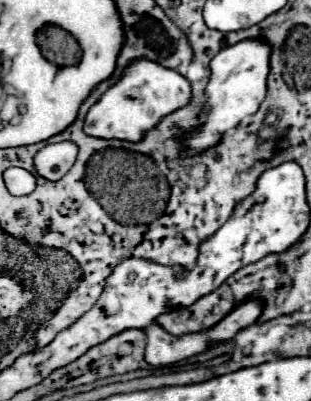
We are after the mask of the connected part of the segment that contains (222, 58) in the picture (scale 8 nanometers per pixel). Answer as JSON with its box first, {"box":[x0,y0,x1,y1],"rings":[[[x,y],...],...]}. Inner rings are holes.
{"box":[183,37,271,155],"rings":[[[263,37],[239,41],[231,47],[221,49],[213,57],[211,79],[205,89],[207,97],[209,97],[209,101],[207,101],[209,115],[207,115],[207,121],[201,125],[201,129],[183,137],[183,143],[187,147],[187,151],[183,155],[195,155],[195,153],[205,151],[207,147],[213,147],[231,127],[241,123],[243,117],[257,111],[257,107],[265,99],[265,91],[267,91],[267,75],[271,71],[269,59],[271,59],[271,45],[267,41],[263,41]]]}

